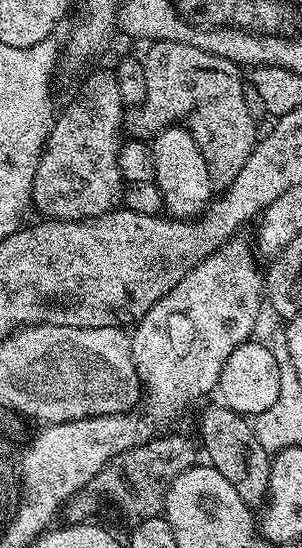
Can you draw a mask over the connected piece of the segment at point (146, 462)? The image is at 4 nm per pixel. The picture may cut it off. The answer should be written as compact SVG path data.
M176 433L170 434L169 437L164 436L157 435L151 441L142 443L130 451L122 451L116 457L112 457L108 466L93 479L91 492L96 495L105 493L122 512L129 513L132 519L140 519L151 513L156 515L163 514L166 491L172 486L174 479L178 479L178 475L182 475L188 469L191 469L198 461L197 446L196 449L192 446L190 438L179 437Z

